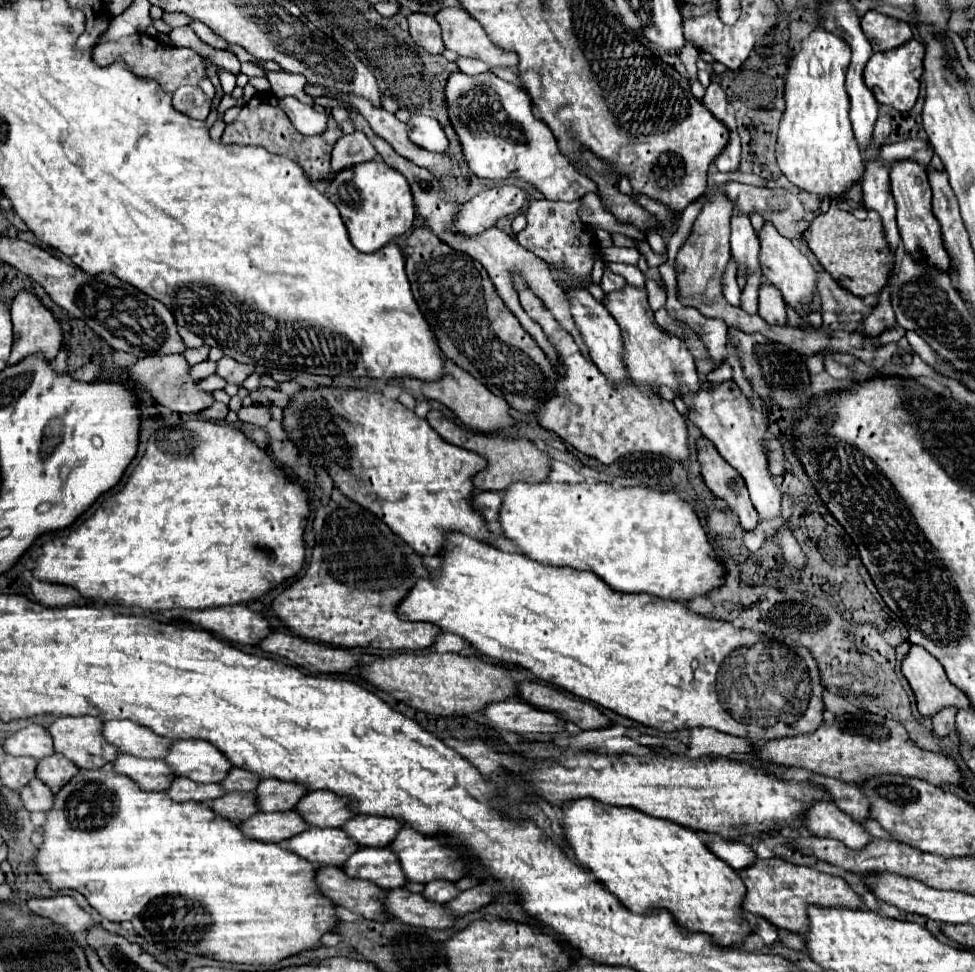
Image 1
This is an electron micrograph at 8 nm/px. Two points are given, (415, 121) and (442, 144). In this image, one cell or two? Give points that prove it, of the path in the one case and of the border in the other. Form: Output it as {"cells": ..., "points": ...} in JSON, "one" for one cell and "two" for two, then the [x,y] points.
{"cells":"one","points":[[429,130]]}

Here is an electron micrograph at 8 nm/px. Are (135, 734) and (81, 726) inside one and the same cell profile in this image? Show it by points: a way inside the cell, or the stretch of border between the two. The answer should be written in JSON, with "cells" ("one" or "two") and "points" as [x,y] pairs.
{"cells":"two","points":[[103,722],[101,730],[102,737],[104,737],[104,739],[108,743],[110,743],[110,745],[114,745],[114,747],[117,747],[121,752]]}

